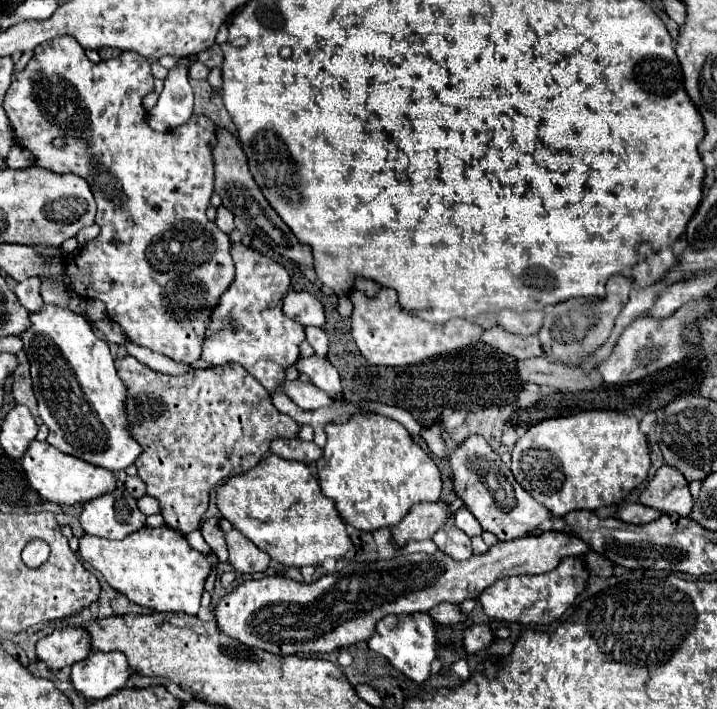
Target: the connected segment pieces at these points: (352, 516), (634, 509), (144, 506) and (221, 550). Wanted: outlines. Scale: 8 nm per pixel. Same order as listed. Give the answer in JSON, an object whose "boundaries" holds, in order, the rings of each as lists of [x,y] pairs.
{"boundaries":[[[[352,415],[346,423],[326,425],[326,447],[316,461],[322,493],[336,501],[338,513],[358,531],[398,525],[412,505],[438,501],[442,475],[432,457],[398,421],[382,415]]],[[[626,503],[618,513],[618,519],[626,521],[626,523],[634,523],[634,525],[646,525],[650,521],[656,521],[658,517],[662,517],[662,513],[658,513],[656,509],[650,509],[646,505],[640,503]]],[[[144,495],[144,497],[138,499],[138,509],[140,509],[144,515],[154,515],[154,513],[160,511],[158,501],[156,501],[154,497],[150,497],[150,495]]],[[[210,517],[202,523],[202,537],[204,541],[212,547],[212,551],[218,555],[218,559],[224,563],[228,559],[228,551],[226,551],[226,543],[224,543],[224,533],[218,527],[220,517]]]]}

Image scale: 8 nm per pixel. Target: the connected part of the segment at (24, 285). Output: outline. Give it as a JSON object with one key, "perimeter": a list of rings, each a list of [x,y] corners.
{"perimeter":[[[30,277],[28,281],[22,281],[22,283],[18,283],[16,285],[16,289],[14,289],[14,293],[18,295],[18,299],[20,299],[20,303],[28,309],[28,311],[32,311],[32,313],[36,313],[38,309],[42,309],[42,305],[44,305],[44,301],[42,301],[42,297],[40,297],[40,277]]]}

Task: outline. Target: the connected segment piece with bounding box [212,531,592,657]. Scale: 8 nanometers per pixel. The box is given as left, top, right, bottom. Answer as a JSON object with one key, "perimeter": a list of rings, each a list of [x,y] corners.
{"perimeter":[[[546,531],[542,535],[500,541],[486,553],[472,555],[468,561],[454,561],[442,551],[436,551],[430,557],[426,553],[414,553],[390,561],[350,563],[342,571],[324,575],[314,583],[300,583],[282,575],[248,579],[232,593],[226,593],[212,613],[218,629],[242,641],[242,645],[258,647],[280,657],[310,657],[368,641],[374,625],[386,615],[426,613],[440,603],[458,605],[464,599],[476,599],[502,577],[546,573],[560,559],[590,551],[592,547],[572,533]]]}

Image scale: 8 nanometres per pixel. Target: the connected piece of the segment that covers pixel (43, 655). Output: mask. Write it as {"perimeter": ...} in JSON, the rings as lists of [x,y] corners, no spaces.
{"perimeter":[[[84,627],[56,629],[36,643],[36,653],[50,669],[60,671],[90,655],[90,635]]]}

